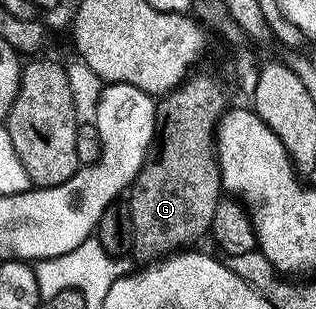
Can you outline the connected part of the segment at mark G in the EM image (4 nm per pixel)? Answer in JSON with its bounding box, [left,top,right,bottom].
[128,90,224,264]

